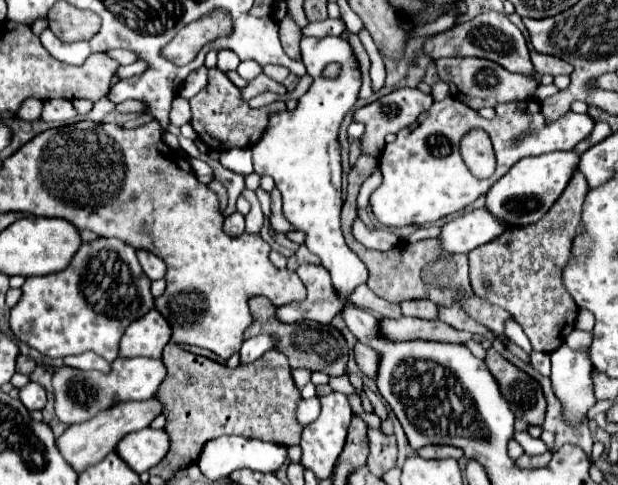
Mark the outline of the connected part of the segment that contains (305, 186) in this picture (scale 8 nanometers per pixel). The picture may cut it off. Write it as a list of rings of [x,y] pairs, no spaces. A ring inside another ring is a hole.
[[[303,37],[301,61],[305,57],[307,73],[313,77],[313,85],[299,99],[293,111],[279,111],[269,117],[267,129],[253,151],[253,165],[257,175],[271,175],[275,187],[283,195],[283,213],[295,225],[297,231],[305,231],[305,245],[315,253],[323,267],[331,273],[335,289],[347,297],[357,285],[367,281],[367,267],[347,247],[339,215],[341,215],[341,147],[339,127],[347,111],[357,103],[361,85],[361,71],[351,45],[341,37]],[[329,63],[339,63],[341,71],[335,79],[321,79],[323,69]]]

